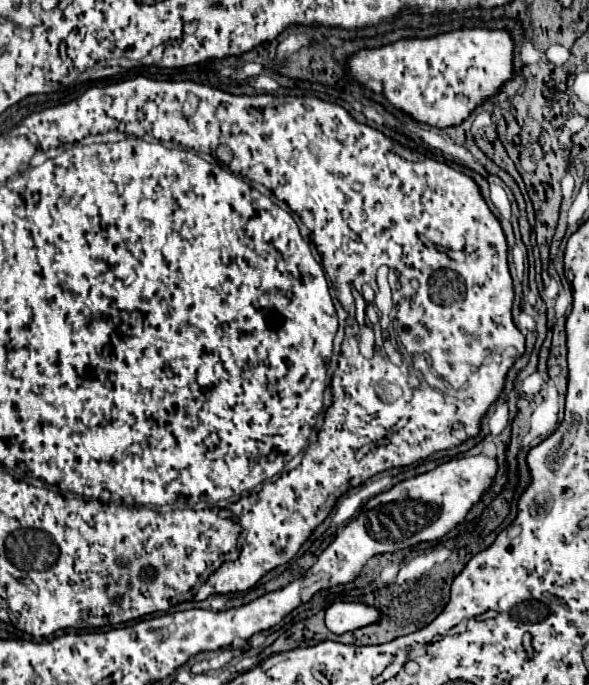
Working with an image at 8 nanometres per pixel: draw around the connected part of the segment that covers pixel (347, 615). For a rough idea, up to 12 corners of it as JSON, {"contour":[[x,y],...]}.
{"contour":[[334,602],[326,626],[344,634],[378,622],[380,612],[360,602]]}

